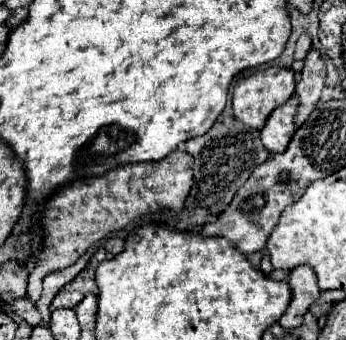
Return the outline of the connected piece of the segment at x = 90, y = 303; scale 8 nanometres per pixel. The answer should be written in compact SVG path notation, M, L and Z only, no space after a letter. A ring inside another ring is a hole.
M87 293L85 295L85 299L75 307L75 311L77 311L77 315L79 315L79 319L95 319L95 311L97 311L97 299L95 299L95 295L93 293ZM83 313L91 313L91 315L83 315Z

